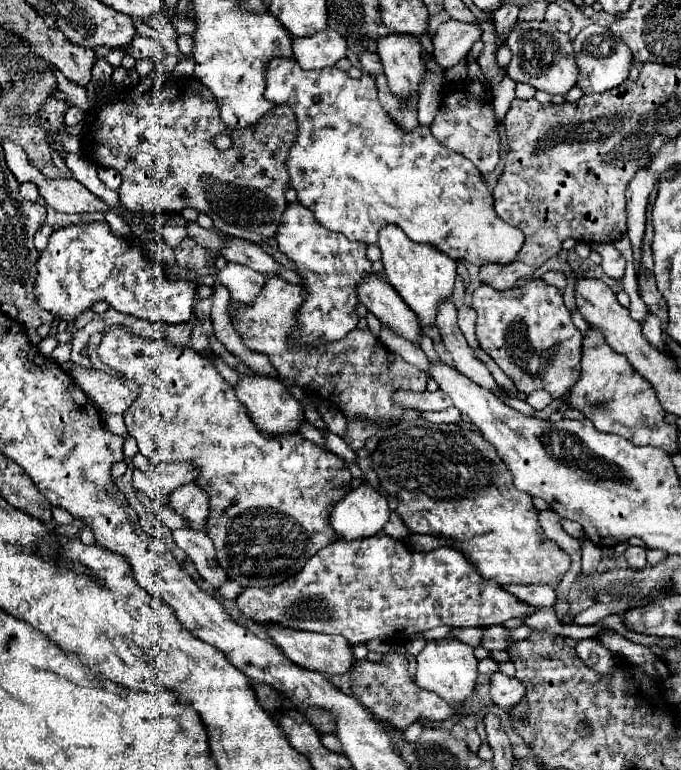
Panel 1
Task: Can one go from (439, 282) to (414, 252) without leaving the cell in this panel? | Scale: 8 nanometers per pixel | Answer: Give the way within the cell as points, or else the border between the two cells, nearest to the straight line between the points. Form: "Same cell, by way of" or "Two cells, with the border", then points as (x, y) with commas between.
Same cell, by way of (440, 281)

